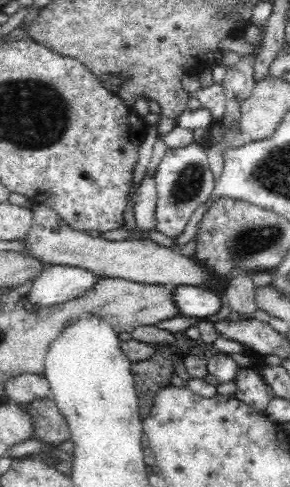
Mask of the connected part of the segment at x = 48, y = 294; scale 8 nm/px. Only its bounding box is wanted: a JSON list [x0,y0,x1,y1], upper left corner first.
[25,265,103,306]

